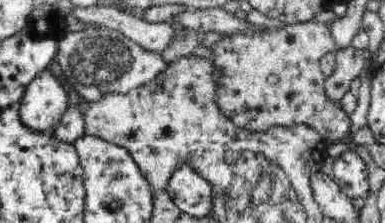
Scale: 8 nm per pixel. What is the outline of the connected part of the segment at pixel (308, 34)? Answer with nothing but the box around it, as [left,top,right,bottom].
[208,21,351,142]

